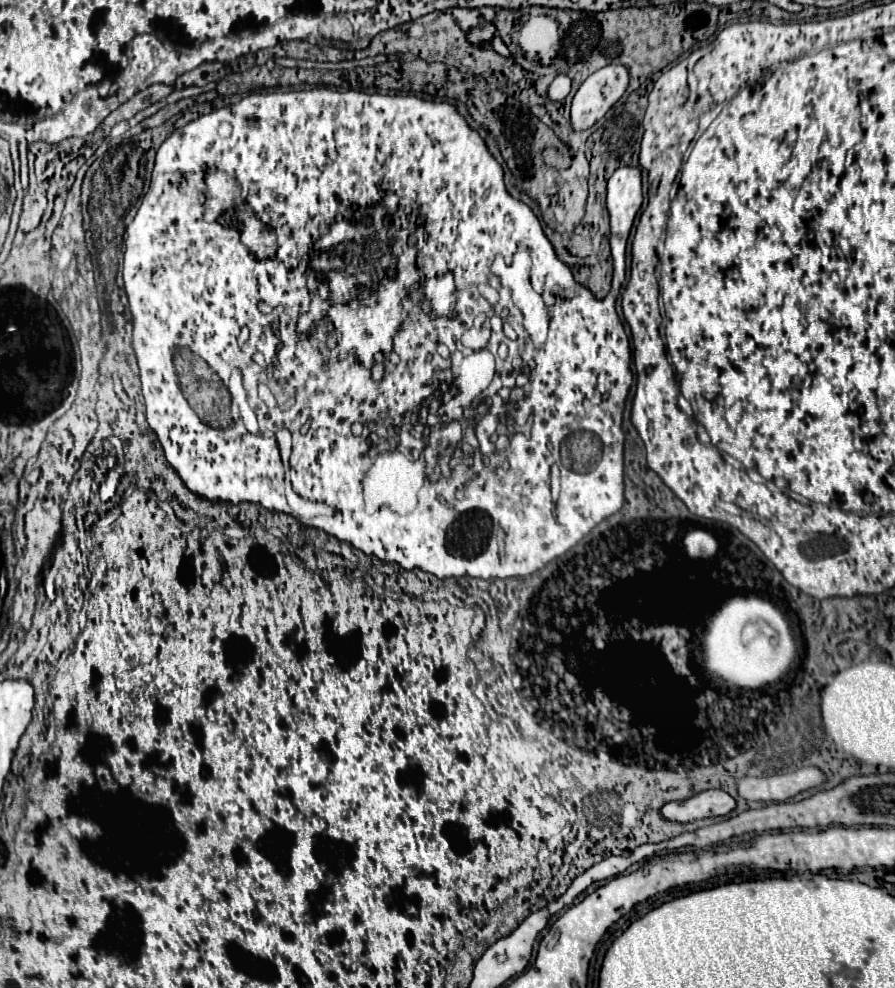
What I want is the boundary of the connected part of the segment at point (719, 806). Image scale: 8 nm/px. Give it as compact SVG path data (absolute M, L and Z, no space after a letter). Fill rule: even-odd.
M710 789L702 791L686 801L672 801L662 807L662 815L670 821L678 823L690 823L696 819L706 817L724 817L732 813L736 807L736 801L722 789Z

